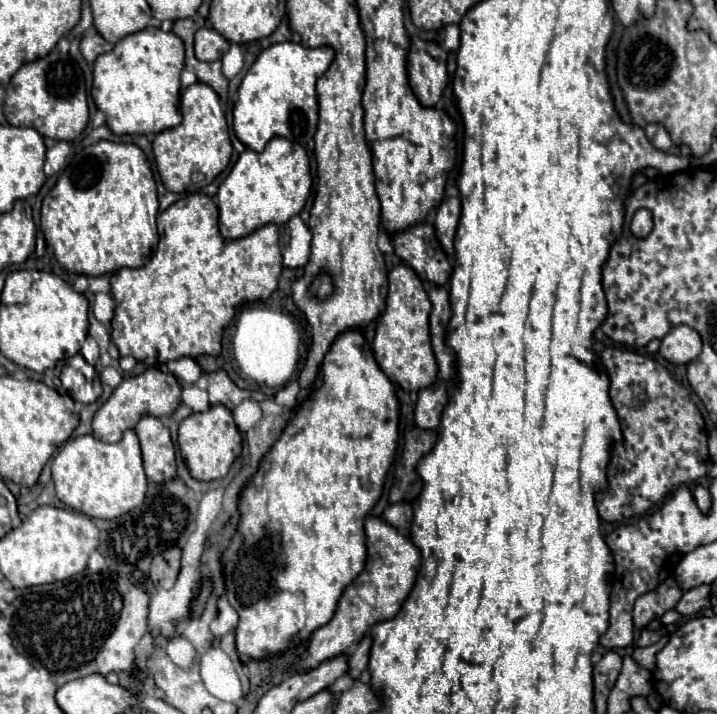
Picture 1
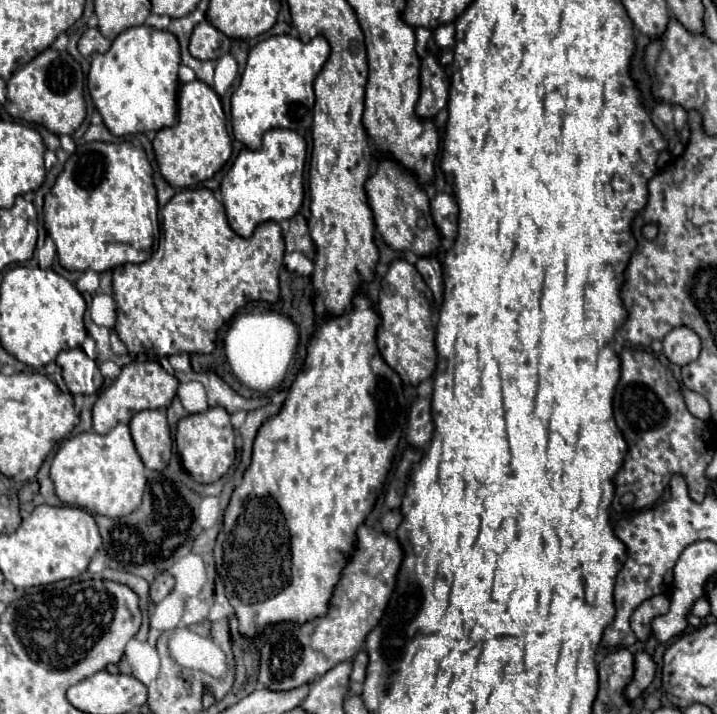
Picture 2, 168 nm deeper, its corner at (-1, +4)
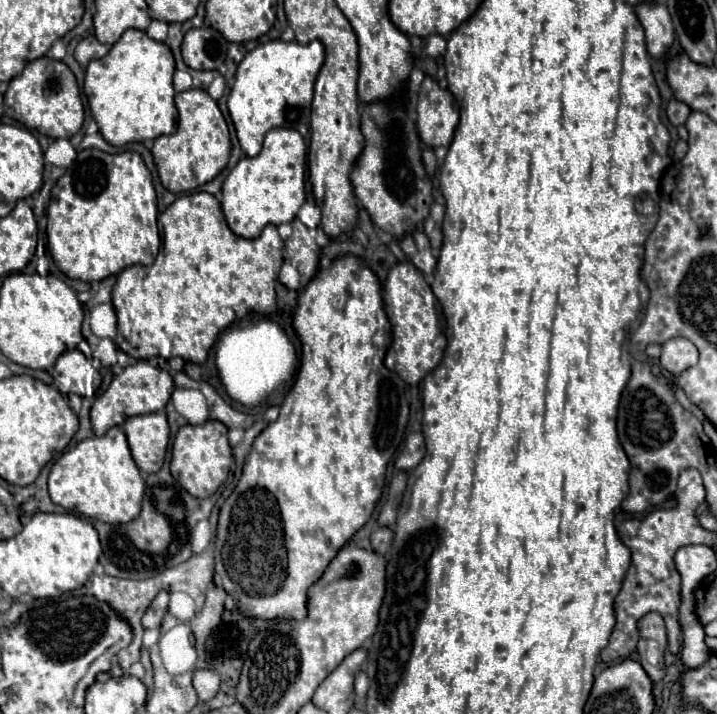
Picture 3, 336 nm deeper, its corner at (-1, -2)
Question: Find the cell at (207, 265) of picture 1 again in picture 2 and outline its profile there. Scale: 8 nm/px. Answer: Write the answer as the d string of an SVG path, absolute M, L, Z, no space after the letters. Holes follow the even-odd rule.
M183 189L179 191L163 209L161 209L161 215L163 215L163 237L165 237L165 245L163 245L163 255L161 259L149 259L145 263L139 263L139 265L133 265L133 263L125 263L125 265L119 265L115 267L115 287L113 287L113 299L117 303L117 325L115 325L115 333L119 335L119 339L127 345L129 349L129 355L139 355L139 353L145 353L149 347L153 347L153 353L159 355L159 357L169 357L169 355L175 355L175 353L211 353L213 347L215 347L215 335L217 335L217 329L237 311L241 309L247 301L267 301L267 303L275 303L279 299L279 269L283 265L283 255L285 255L285 243L283 243L283 235L281 235L281 227L275 223L275 221L265 221L261 223L255 233L245 239L245 237L239 237L227 223L227 217L225 217L225 211L223 211L223 205L215 199L213 191L209 189Z

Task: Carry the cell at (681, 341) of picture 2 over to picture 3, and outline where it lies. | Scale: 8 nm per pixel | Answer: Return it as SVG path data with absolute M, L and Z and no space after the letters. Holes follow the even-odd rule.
M675 337L675 339L669 339L667 343L663 343L659 363L671 375L679 375L681 371L693 367L697 363L697 357L699 357L697 347L689 339Z

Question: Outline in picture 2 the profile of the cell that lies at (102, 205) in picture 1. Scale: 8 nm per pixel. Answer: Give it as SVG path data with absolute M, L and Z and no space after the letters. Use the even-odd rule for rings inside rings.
M91 141L91 143L85 143L85 145L77 147L77 151L67 159L65 169L57 177L53 189L45 195L45 229L47 229L47 233L51 235L51 239L57 247L59 263L69 271L87 271L87 269L91 269L95 273L103 273L103 271L115 269L123 263L143 263L143 261L147 261L153 255L153 245L155 245L155 239L157 239L157 229L159 229L157 213L159 213L159 205L157 205L157 191L155 191L155 185L153 185L153 169L151 169L151 165L145 157L145 151L131 145L131 143L119 143L117 145L117 143Z

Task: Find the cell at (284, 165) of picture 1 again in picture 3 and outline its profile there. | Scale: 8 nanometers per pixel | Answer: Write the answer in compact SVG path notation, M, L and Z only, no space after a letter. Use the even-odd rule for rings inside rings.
M271 129L257 157L243 157L223 181L223 215L229 229L245 239L255 239L265 225L291 223L305 203L307 147L295 129Z

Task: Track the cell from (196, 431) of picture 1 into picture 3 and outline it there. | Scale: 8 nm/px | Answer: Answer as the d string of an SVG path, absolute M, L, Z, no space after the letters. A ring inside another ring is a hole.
M205 421L201 425L185 425L173 441L171 475L195 497L211 497L227 479L233 461L233 451L227 439L227 427L221 421Z

